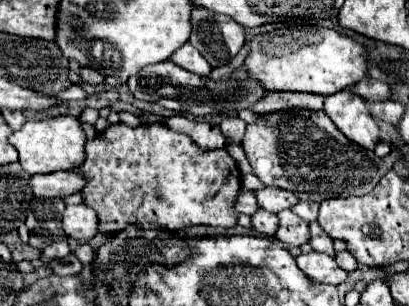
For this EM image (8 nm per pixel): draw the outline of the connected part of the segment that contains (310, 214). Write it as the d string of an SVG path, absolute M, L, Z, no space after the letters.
M301 201L301 203L297 203L297 207L291 207L291 211L297 213L301 219L311 223L319 215L319 203L315 203L315 201L313 203L311 201Z

